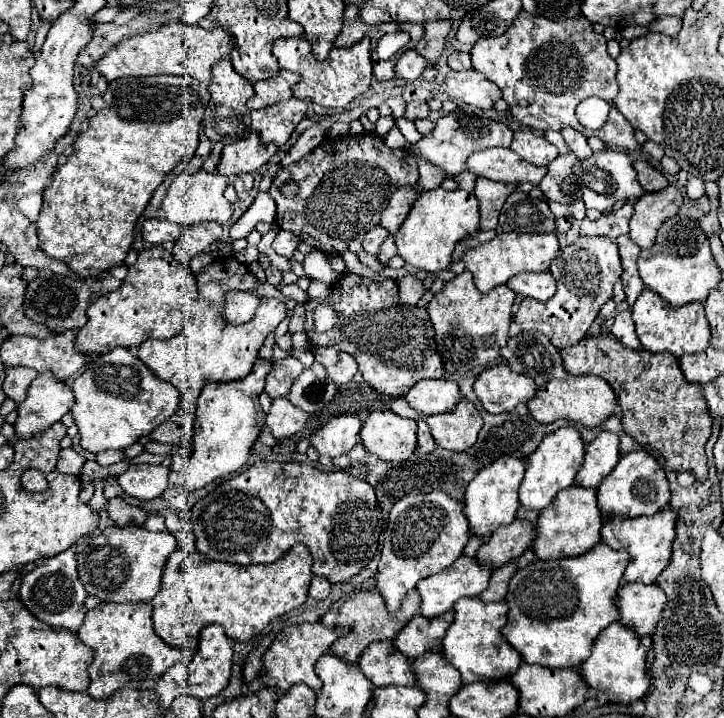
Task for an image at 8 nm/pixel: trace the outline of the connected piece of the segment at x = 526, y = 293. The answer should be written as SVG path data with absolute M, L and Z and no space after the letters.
M519 273L507 281L507 287L521 295L521 297L533 297L537 301L549 301L555 295L555 279L547 273Z

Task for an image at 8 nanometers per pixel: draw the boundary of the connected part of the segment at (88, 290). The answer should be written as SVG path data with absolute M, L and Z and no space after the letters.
M37 277L27 287L25 313L37 323L45 323L53 333L63 333L67 329L81 329L87 323L87 307L105 293L115 291L121 285L121 279L105 277L105 279L73 279L73 277Z

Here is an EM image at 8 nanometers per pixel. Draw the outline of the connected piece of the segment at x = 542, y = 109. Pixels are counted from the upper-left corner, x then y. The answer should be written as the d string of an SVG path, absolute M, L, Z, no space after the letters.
M521 11L501 37L479 39L471 49L471 61L479 73L499 85L503 99L509 103L509 113L523 127L535 131L575 127L587 137L599 137L613 149L635 153L641 151L641 145L633 137L631 123L617 109L611 109L609 119L597 131L585 129L575 117L575 107L585 97L597 95L605 101L613 101L617 95L617 63L609 57L605 43L605 37L597 35L593 25L583 17L551 21Z

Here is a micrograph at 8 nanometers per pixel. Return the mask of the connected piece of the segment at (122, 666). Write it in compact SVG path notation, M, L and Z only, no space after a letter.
M101 603L89 611L83 627L77 631L79 639L93 649L93 663L89 665L91 685L87 693L93 699L107 699L125 683L133 681L131 689L153 689L159 677L175 663L193 659L193 653L167 645L153 631L153 607L149 603Z

